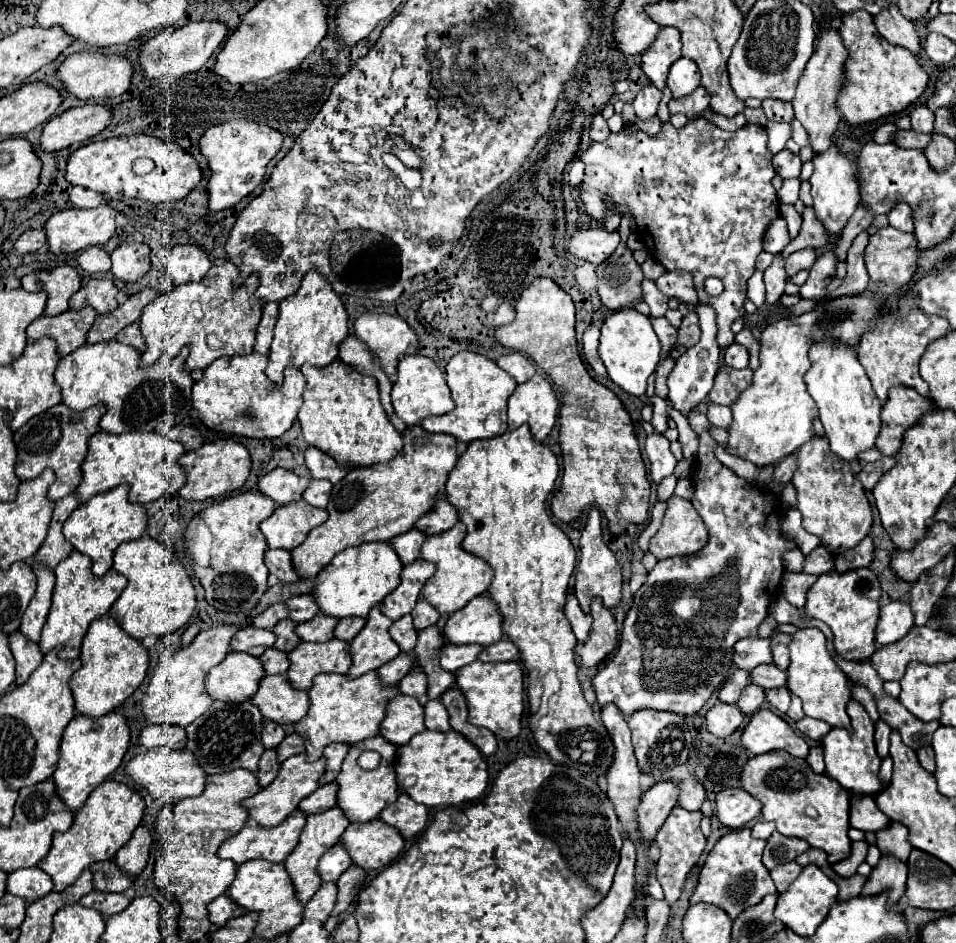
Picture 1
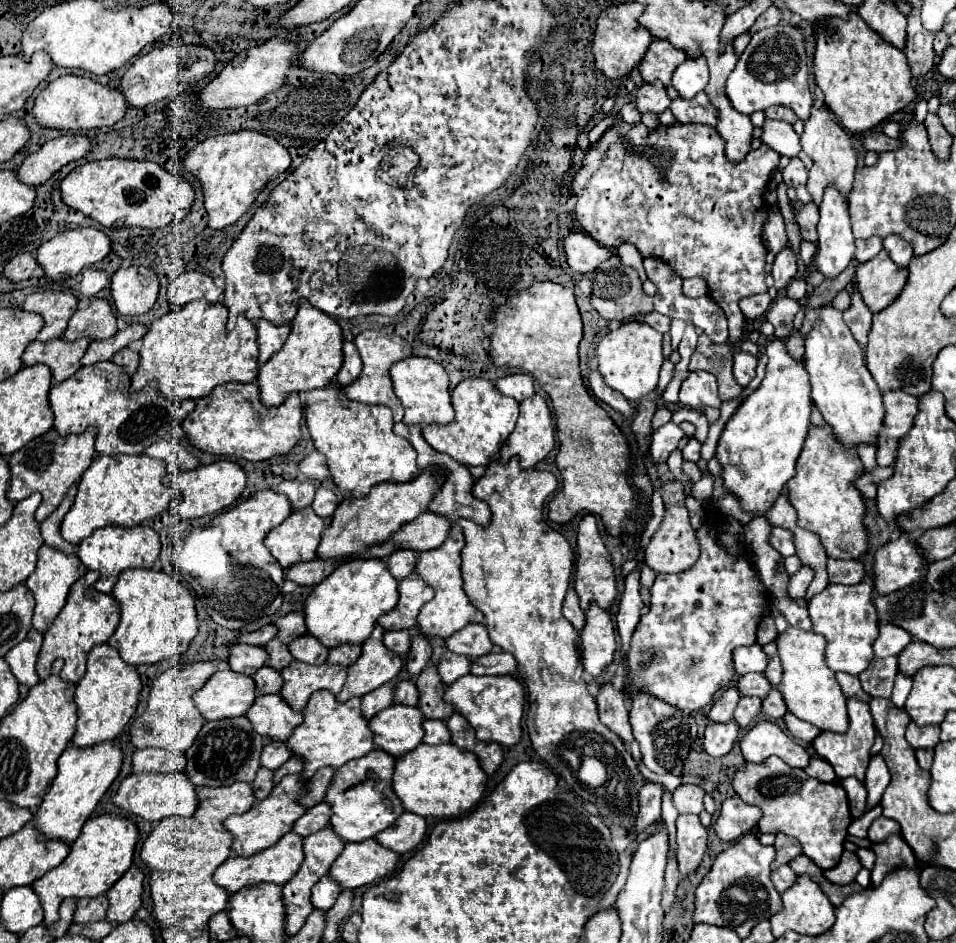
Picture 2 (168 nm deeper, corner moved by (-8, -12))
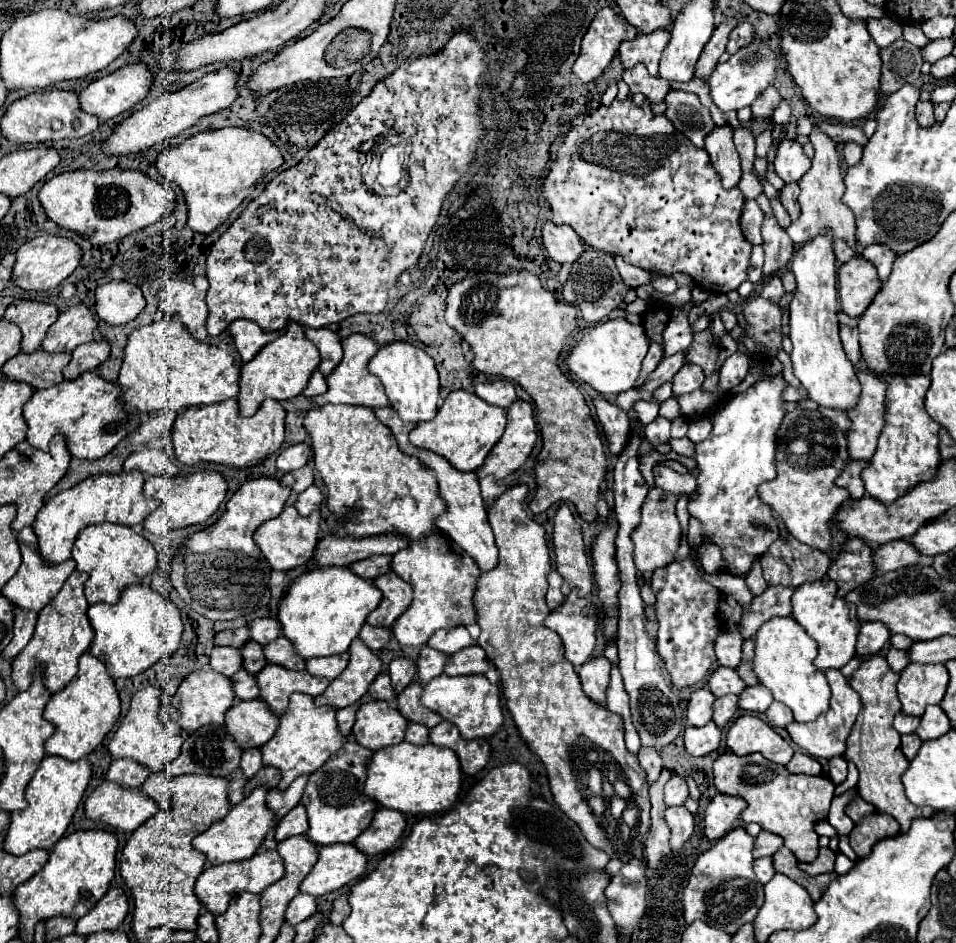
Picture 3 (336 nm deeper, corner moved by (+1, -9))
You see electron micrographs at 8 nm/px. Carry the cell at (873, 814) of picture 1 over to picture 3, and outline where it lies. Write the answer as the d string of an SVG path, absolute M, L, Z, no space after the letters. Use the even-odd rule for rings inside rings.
M843 756L829 760L829 778L833 780L833 784L841 784L847 778L847 760Z

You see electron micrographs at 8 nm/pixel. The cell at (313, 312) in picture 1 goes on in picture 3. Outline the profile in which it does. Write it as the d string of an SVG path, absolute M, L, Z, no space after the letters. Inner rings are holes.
M289 322L287 332L283 336L267 344L251 362L243 364L241 376L239 376L239 394L237 394L239 414L253 416L265 398L273 398L281 402L281 400L299 396L305 390L311 378L311 372L319 366L319 362L321 362L319 352L311 344L311 340L305 338L303 326L297 322Z

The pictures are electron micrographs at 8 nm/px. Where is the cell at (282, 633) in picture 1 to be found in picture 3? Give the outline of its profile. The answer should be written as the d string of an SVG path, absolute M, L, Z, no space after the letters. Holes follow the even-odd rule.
M253 640L243 646L241 656L243 656L243 668L245 668L249 674L257 674L257 672L267 664L267 662L265 662L265 656L263 656L263 646L255 644Z

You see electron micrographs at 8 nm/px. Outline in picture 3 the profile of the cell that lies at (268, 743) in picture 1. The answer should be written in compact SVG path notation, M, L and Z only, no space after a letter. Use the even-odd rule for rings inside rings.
M259 748L245 750L241 756L241 762L239 762L239 768L243 770L245 778L253 778L261 768L261 750Z

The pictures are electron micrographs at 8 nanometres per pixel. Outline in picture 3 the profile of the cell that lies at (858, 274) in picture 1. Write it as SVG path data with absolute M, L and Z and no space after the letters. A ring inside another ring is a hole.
M841 326L841 344L843 344L843 350L847 354L847 360L857 366L859 360L861 360L861 348L859 348L859 336L857 336L857 330L855 328L849 328L849 326Z

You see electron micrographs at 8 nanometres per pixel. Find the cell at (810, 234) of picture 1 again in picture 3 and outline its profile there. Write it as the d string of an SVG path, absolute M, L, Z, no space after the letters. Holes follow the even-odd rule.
M795 182L795 184L785 184L785 186L779 190L779 200L781 200L781 204L787 208L791 220L797 220L799 214L801 214L801 208L799 208L799 202L797 202L799 192L801 192L801 188L799 188L797 182Z

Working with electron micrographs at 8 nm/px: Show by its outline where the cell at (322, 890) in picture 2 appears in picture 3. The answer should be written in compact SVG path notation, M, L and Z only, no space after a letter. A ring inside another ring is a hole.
M297 894L297 896L289 902L289 906L287 906L285 922L291 924L291 926L295 926L295 924L307 920L309 916L313 916L315 910L317 910L317 906L315 906L315 896L311 896L311 894Z

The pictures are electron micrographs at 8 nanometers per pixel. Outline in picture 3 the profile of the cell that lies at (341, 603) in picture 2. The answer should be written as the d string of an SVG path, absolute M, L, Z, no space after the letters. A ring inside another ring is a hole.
M315 568L301 574L289 586L287 594L279 602L277 620L281 624L283 636L293 644L295 652L305 658L305 670L313 676L335 680L347 668L349 644L357 638L369 612L373 612L379 602L381 594L373 582L355 576L349 568Z

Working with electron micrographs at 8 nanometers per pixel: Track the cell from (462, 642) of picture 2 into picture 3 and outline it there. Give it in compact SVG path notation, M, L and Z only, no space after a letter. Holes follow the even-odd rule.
M455 626L455 628L443 628L443 630L437 630L429 640L427 640L427 646L451 656L453 652L459 652L467 646L471 646L473 640L467 632L465 626Z

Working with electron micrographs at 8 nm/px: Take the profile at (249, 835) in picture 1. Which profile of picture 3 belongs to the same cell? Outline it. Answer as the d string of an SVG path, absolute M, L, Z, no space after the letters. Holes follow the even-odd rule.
M259 850L253 858L243 860L243 862L231 862L231 864L219 864L219 866L209 866L201 872L201 876L195 882L195 896L199 898L199 902L213 914L219 916L227 910L231 896L237 896L239 892L251 892L251 894L261 894L267 886L271 886L273 882L277 882L279 878L283 878L285 874L285 866L281 856L273 850L273 852L265 852Z

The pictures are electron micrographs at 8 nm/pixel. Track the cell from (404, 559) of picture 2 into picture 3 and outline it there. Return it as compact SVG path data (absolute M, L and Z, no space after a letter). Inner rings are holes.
M371 556L365 560L353 562L349 568L365 580L373 580L373 578L377 578L389 570L389 562L391 562L391 556Z

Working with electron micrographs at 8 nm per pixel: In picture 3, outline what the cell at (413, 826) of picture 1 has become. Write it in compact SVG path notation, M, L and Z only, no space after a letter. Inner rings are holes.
M379 808L371 820L371 828L355 840L355 848L359 848L367 856L375 856L387 850L393 850L405 830L405 816L393 812L389 808Z

